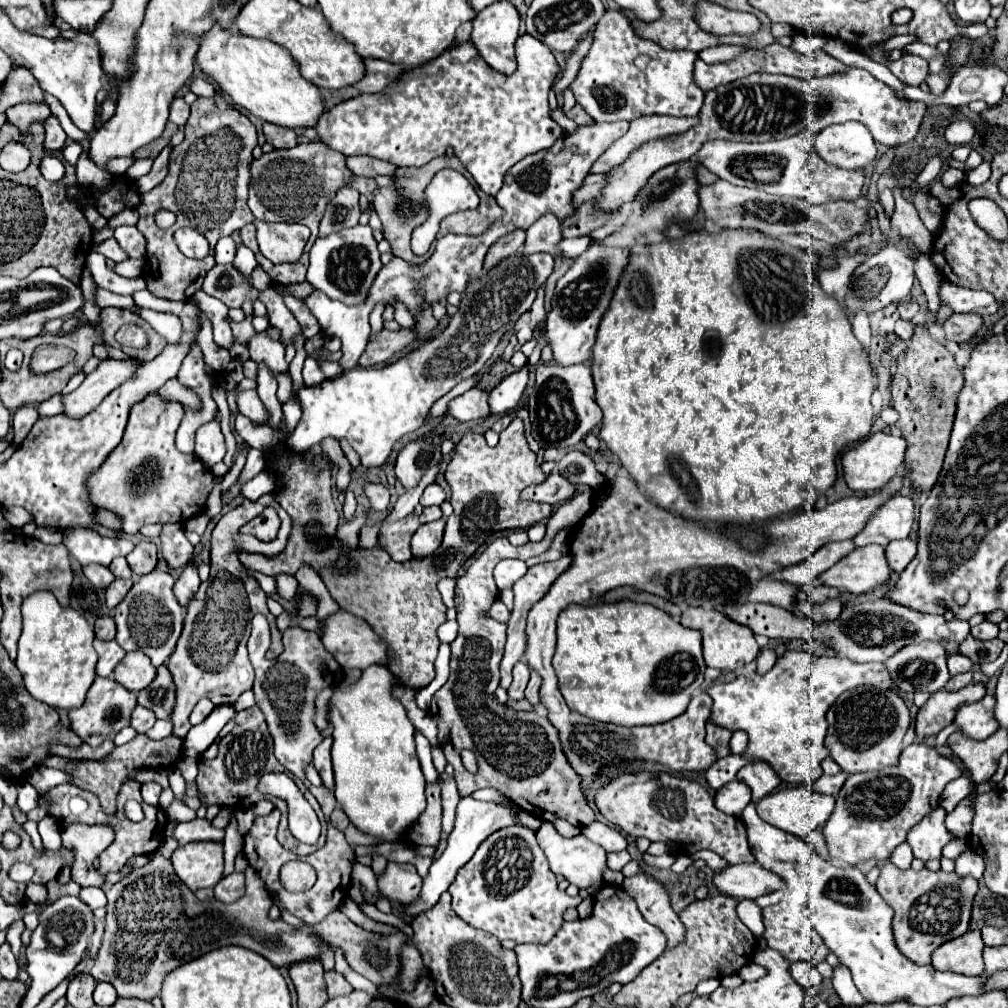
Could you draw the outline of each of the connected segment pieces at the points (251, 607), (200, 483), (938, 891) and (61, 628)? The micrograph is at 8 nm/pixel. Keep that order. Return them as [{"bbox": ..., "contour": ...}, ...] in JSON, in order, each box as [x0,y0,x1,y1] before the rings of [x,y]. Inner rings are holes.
[{"bbox":[168,493,292,739],"contour":[[[266,493],[256,501],[244,499],[242,505],[222,515],[218,525],[214,527],[212,531],[212,579],[200,585],[194,597],[194,603],[188,607],[188,613],[184,619],[184,633],[180,637],[180,645],[174,649],[174,653],[168,659],[168,669],[176,683],[176,705],[174,705],[170,719],[174,723],[174,733],[180,739],[184,739],[188,729],[192,727],[188,717],[194,705],[202,697],[208,697],[214,705],[234,705],[234,701],[244,691],[252,689],[254,667],[246,651],[246,641],[250,635],[248,627],[250,627],[250,619],[256,613],[264,613],[268,621],[270,621],[270,613],[266,607],[266,593],[260,589],[258,581],[240,563],[238,555],[240,551],[262,553],[268,557],[280,555],[280,551],[284,551],[288,543],[290,533],[292,533],[292,519],[288,519],[288,513],[276,503],[274,493]],[[268,505],[274,507],[282,519],[278,537],[268,543],[258,541],[258,539],[244,539],[238,527],[246,525],[250,519],[262,513],[262,509]]]},{"bbox":[88,393,216,533],"contour":[[[158,393],[146,395],[140,403],[132,405],[120,445],[110,453],[104,465],[90,475],[88,491],[92,503],[122,515],[124,533],[138,533],[140,527],[148,523],[182,523],[204,511],[216,477],[200,459],[176,449],[174,435],[182,417],[182,403],[164,401]]]},{"bbox":[876,863,978,965],"contour":[[[886,863],[878,877],[876,889],[894,909],[892,933],[896,947],[904,951],[904,957],[908,957],[912,963],[928,965],[936,947],[968,931],[972,899],[978,891],[978,881],[974,877],[960,877],[958,873],[934,873],[926,867],[920,871],[900,871],[896,865]]]},{"bbox":[16,591,96,709],"contour":[[[36,591],[34,595],[28,595],[22,603],[22,615],[24,615],[24,627],[22,627],[22,635],[18,639],[18,657],[16,657],[16,667],[22,673],[24,679],[24,687],[26,691],[42,701],[48,703],[54,709],[76,709],[84,703],[86,691],[90,689],[92,681],[96,679],[96,651],[92,647],[94,641],[94,631],[88,625],[88,621],[74,611],[72,607],[62,607],[56,597],[48,591]]]}]

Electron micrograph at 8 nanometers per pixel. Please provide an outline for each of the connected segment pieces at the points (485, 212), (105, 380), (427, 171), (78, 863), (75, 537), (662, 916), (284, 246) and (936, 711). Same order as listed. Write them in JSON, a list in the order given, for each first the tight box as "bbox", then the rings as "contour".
[{"bbox":[437,193,502,239],"contour":[[[480,193],[480,205],[478,208],[473,210],[466,210],[454,213],[450,217],[444,217],[442,223],[440,223],[440,228],[437,239],[446,235],[446,233],[458,233],[458,235],[482,235],[484,231],[488,231],[488,227],[500,219],[502,215],[502,209],[498,207],[498,203],[494,201],[494,197],[488,197],[484,193]]]},{"bbox":[64,359,140,417],"contour":[[[104,359],[100,365],[86,375],[84,383],[64,397],[64,413],[70,417],[82,417],[90,413],[112,389],[120,387],[132,377],[132,371],[140,367],[138,359]]]},{"bbox":[374,157,466,263],"contour":[[[436,157],[434,161],[426,163],[424,167],[400,167],[396,171],[396,185],[394,187],[378,187],[374,191],[374,209],[382,221],[382,233],[384,237],[390,241],[392,245],[392,253],[410,261],[410,263],[422,263],[426,261],[430,255],[434,252],[435,244],[432,244],[430,249],[425,255],[412,255],[412,249],[410,249],[410,233],[412,229],[424,221],[426,213],[424,213],[424,207],[422,207],[422,193],[424,193],[424,187],[430,183],[432,175],[444,167],[452,167],[456,171],[466,171],[464,165],[460,163],[458,157]]]},{"bbox":[62,823,114,887],"contour":[[[72,823],[62,829],[62,843],[68,851],[74,851],[72,881],[82,887],[104,883],[104,877],[94,867],[94,859],[114,841],[114,831],[108,825],[82,825]]]},{"bbox":[62,529,134,567],"contour":[[[92,529],[64,531],[62,543],[70,551],[70,555],[74,555],[80,561],[80,565],[98,563],[98,565],[108,567],[112,563],[112,559],[124,557],[134,549],[132,541],[128,541],[128,539],[102,537],[100,533],[96,533]]]},{"bbox":[622,875,686,947],"contour":[[[634,875],[634,877],[626,877],[622,887],[638,903],[638,909],[642,911],[646,921],[658,925],[664,931],[668,939],[668,947],[676,947],[684,941],[686,927],[680,921],[680,917],[672,911],[670,899],[668,895],[664,895],[662,883],[652,881],[646,875]]]},{"bbox":[257,220,310,264],"contour":[[[257,220],[257,231],[260,231],[257,235],[261,253],[276,264],[298,261],[310,237],[308,227],[300,223],[270,223]]]},{"bbox":[916,683,986,737],"contour":[[[970,683],[968,687],[960,691],[938,691],[936,695],[930,695],[928,703],[920,707],[916,715],[916,735],[918,737],[928,737],[928,735],[938,735],[946,725],[952,723],[956,711],[964,703],[974,703],[986,695],[986,685],[984,683]]]}]

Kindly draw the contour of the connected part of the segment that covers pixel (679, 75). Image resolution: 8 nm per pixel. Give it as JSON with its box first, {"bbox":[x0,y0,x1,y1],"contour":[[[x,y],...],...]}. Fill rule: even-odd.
{"bbox":[570,11,704,121],"contour":[[[606,11],[604,17],[598,21],[594,29],[594,41],[588,51],[588,55],[582,59],[580,71],[576,79],[572,81],[570,89],[576,97],[576,103],[580,103],[586,113],[594,121],[634,121],[640,115],[674,115],[674,117],[690,117],[700,113],[702,101],[704,101],[704,91],[694,83],[692,79],[692,67],[696,61],[696,53],[692,51],[668,51],[660,47],[658,43],[640,37],[630,19],[620,13],[620,11]],[[636,59],[646,59],[648,63],[644,67],[638,67],[634,61]]]}

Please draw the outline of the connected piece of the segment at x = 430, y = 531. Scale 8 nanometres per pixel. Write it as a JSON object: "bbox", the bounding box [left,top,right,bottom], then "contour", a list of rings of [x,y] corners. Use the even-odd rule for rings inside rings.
{"bbox":[410,519,446,559],"contour":[[[438,519],[438,521],[432,521],[432,523],[420,525],[418,531],[412,535],[412,543],[410,543],[412,557],[422,559],[422,557],[432,555],[440,547],[440,543],[442,543],[444,525],[446,525],[444,519]]]}

